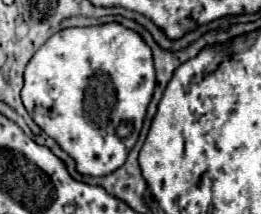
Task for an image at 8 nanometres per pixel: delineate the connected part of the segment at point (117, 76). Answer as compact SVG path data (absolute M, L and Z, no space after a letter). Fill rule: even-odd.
M118 24L74 26L56 32L28 62L22 102L32 120L74 160L80 174L106 176L120 168L138 140L156 84L146 40Z

